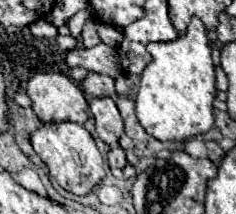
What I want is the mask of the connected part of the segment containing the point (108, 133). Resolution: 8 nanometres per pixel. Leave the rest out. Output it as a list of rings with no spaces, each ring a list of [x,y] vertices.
[[[110,97],[92,99],[90,109],[92,109],[92,115],[96,119],[98,137],[104,143],[108,143],[110,147],[118,145],[118,139],[124,133],[124,123],[122,123],[122,117],[120,117],[116,103]]]

